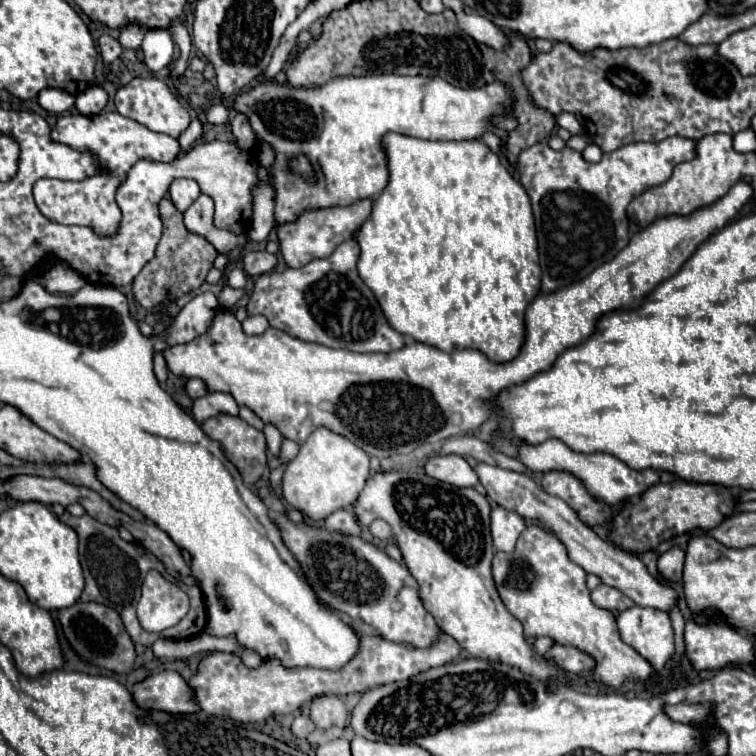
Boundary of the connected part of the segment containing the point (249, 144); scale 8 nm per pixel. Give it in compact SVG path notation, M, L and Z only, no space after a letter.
M236 114L230 126L232 126L236 146L244 152L252 152L254 146L256 146L256 134L252 132L252 128L248 124L248 118L244 114Z

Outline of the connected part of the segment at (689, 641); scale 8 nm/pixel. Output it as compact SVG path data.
M688 620L684 626L684 644L686 644L686 656L694 670L720 670L730 664L750 664L754 660L754 642L744 632L738 632L734 628L722 626L722 624L698 624L694 620Z

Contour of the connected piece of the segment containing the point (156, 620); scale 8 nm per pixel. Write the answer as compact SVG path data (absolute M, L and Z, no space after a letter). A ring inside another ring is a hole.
M158 570L144 578L142 598L138 602L138 620L148 632L162 632L176 626L188 614L188 594L166 580Z

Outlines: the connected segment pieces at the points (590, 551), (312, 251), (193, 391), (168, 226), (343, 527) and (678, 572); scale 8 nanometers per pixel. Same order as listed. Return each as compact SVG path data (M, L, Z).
M478 464L474 470L476 470L482 486L486 488L490 500L494 500L496 504L500 504L508 510L518 512L526 520L536 520L538 524L552 530L566 546L570 560L576 562L578 566L582 566L588 574L596 574L604 584L618 588L622 594L632 598L638 606L648 606L648 608L670 612L678 604L678 592L674 588L658 582L646 570L646 566L640 558L616 548L614 544L604 542L598 534L594 534L592 528L588 528L584 522L580 522L576 512L564 500L546 494L530 476L518 474L512 470L504 470L498 466L490 466L490 464Z
M358 200L352 206L334 206L334 208L324 208L324 210L310 210L304 212L296 222L282 224L278 226L278 238L280 238L280 252L286 258L286 264L290 268L300 268L308 264L312 258L328 258L332 250L342 240L352 238L352 234L362 226L364 218L368 218L368 210L372 208L370 200Z
M192 378L192 380L188 380L188 382L186 382L186 396L188 396L190 400L202 398L202 396L206 396L206 394L208 394L208 390L206 390L206 386L204 386L204 382L202 382L202 380Z
M170 198L160 200L160 218L164 224L164 232L156 246L156 256L134 278L134 298L144 308L160 306L166 298L178 298L190 290L200 288L200 284L206 280L206 274L212 268L212 262L218 254L216 248L206 238L190 234L184 228L182 212L176 210Z
M342 508L342 510L336 510L334 514L330 514L326 518L326 530L348 534L348 536L360 536L362 526L360 526L360 522L356 520L354 514L350 514L348 510Z
M672 546L658 558L658 572L668 582L680 582L684 568L684 552L678 546Z

